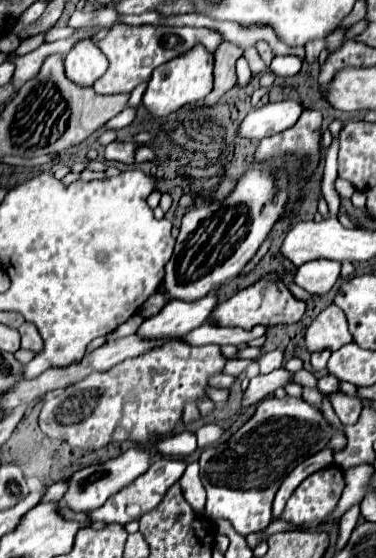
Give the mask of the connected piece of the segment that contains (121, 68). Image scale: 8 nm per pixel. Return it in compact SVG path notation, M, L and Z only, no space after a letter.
M126 23L114 25L102 41L96 41L100 51L108 57L110 67L104 73L104 77L100 77L94 83L94 91L100 95L130 93L134 87L148 83L152 71L162 63L168 63L170 59L184 55L196 45L204 45L208 51L216 51L222 41L224 41L222 33L208 27L158 27L158 25L126 25Z

